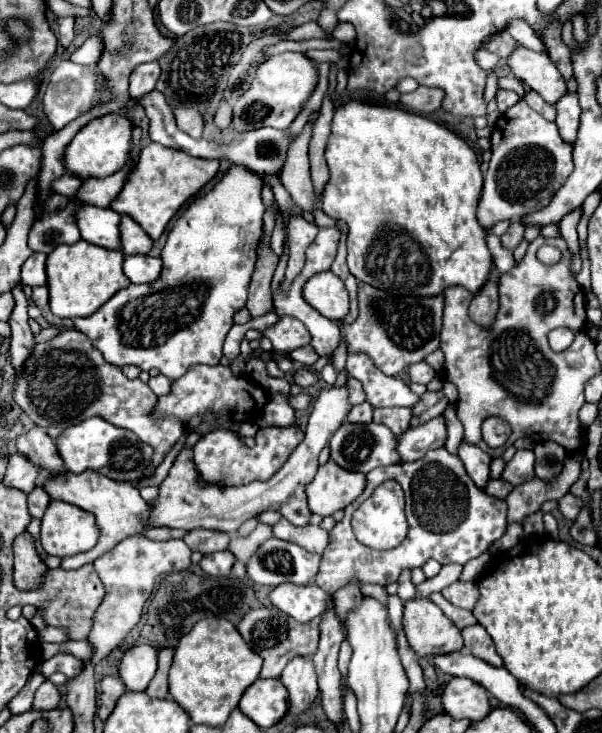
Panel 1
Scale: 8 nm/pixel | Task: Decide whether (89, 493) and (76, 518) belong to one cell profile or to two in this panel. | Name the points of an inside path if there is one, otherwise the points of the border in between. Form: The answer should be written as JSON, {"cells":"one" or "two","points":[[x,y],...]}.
{"cells":"two","points":[[52,500],[62,500],[94,514],[97,526],[100,528],[97,545],[92,550],[62,559]]}

